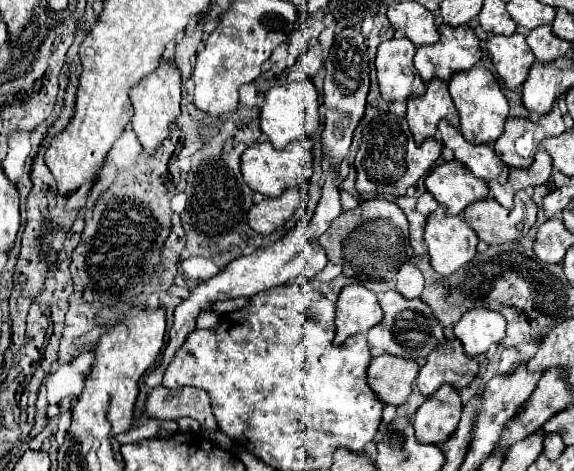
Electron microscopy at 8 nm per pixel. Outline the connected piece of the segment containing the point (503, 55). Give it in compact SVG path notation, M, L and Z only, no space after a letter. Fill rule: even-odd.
M519 32L511 36L491 36L487 40L487 52L499 78L511 90L517 90L523 80L527 80L531 62L535 62L531 48L527 48L525 36Z

